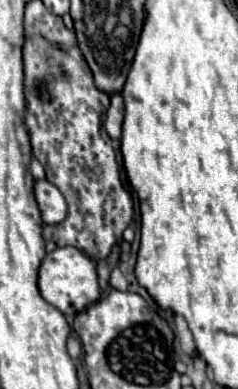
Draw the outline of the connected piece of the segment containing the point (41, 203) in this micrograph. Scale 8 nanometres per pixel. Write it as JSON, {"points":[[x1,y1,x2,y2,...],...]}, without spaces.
{"points":[[37,180,33,184,33,194,41,212,41,218,45,224,57,224,67,214,67,204,63,194,47,180]]}

